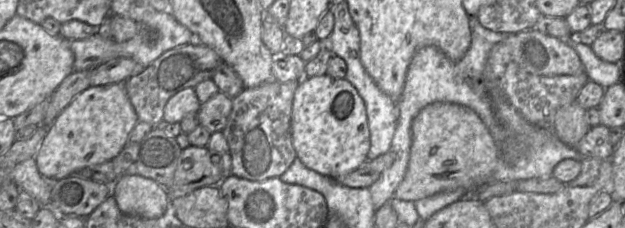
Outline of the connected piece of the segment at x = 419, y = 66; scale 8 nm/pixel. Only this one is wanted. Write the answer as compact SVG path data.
M477 16L470 17L470 25L472 28L471 44L460 61L450 60L435 46L423 47L413 56L407 70L402 94L396 102L398 121L390 148L390 151L395 153L396 159L392 166L384 170L379 179L369 188L376 211L395 197L395 191L406 174L412 143L411 124L424 107L434 102L448 102L464 105L478 115L486 114L490 98L484 90L483 72L489 53L494 44L504 41L513 33L489 30L480 24Z

